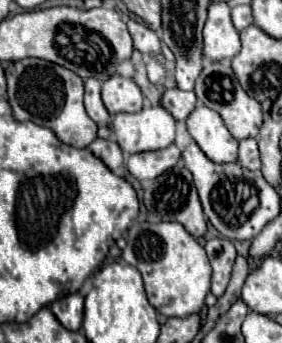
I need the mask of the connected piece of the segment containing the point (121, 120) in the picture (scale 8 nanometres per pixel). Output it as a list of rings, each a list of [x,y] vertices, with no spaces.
[[[145,106],[139,112],[115,114],[111,128],[115,140],[127,154],[161,150],[173,144],[175,118],[163,106]]]

